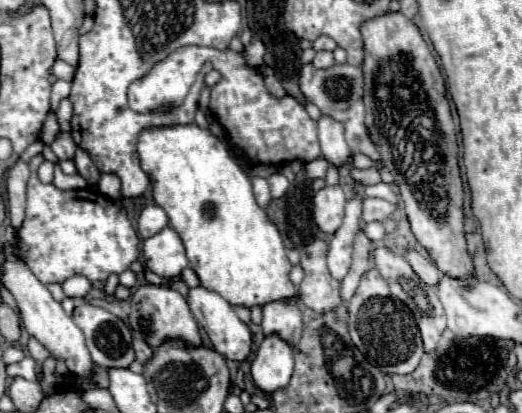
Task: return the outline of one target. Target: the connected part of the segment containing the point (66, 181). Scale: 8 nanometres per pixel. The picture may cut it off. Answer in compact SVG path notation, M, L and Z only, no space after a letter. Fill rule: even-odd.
M56 164L54 168L54 186L58 186L60 190L78 190L78 188L86 188L86 180L80 176L80 174L74 174L74 176L68 176L60 170L60 166Z

